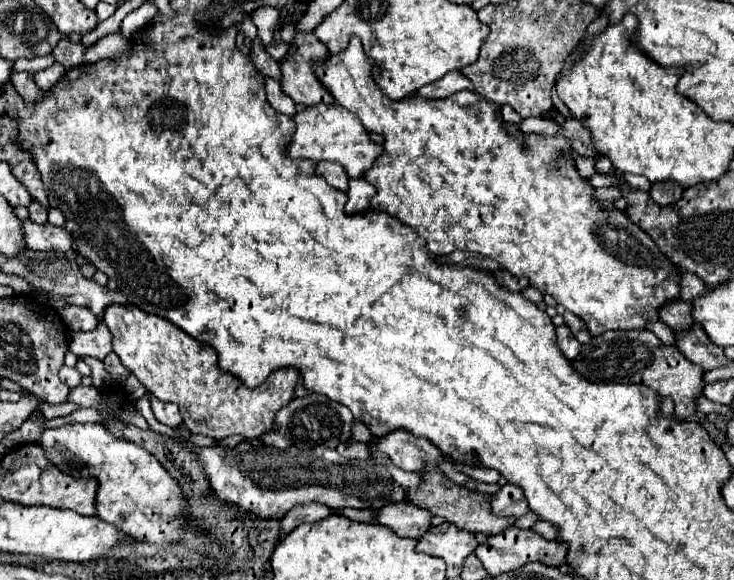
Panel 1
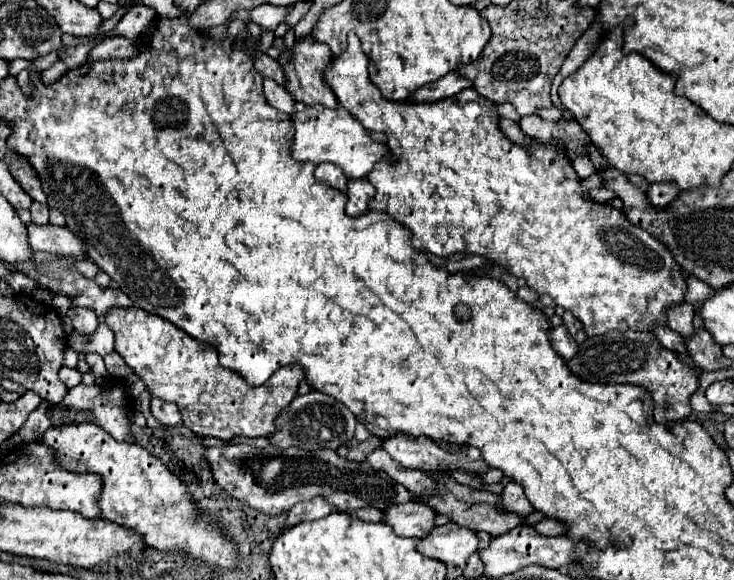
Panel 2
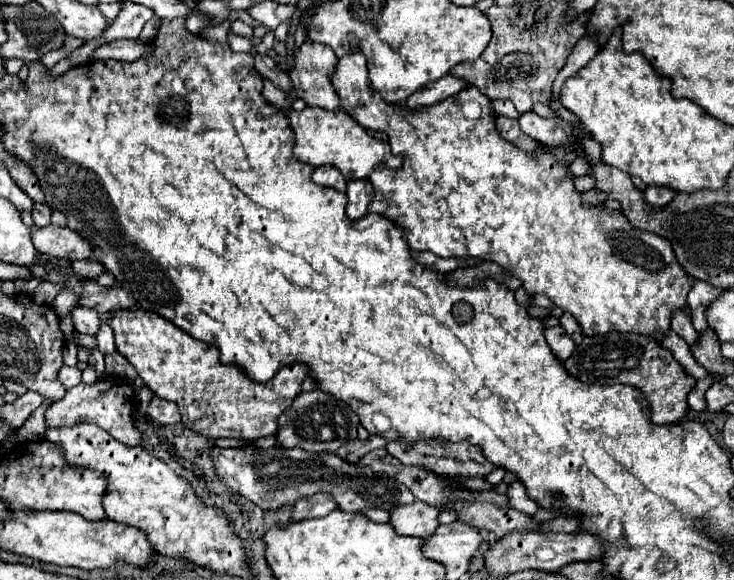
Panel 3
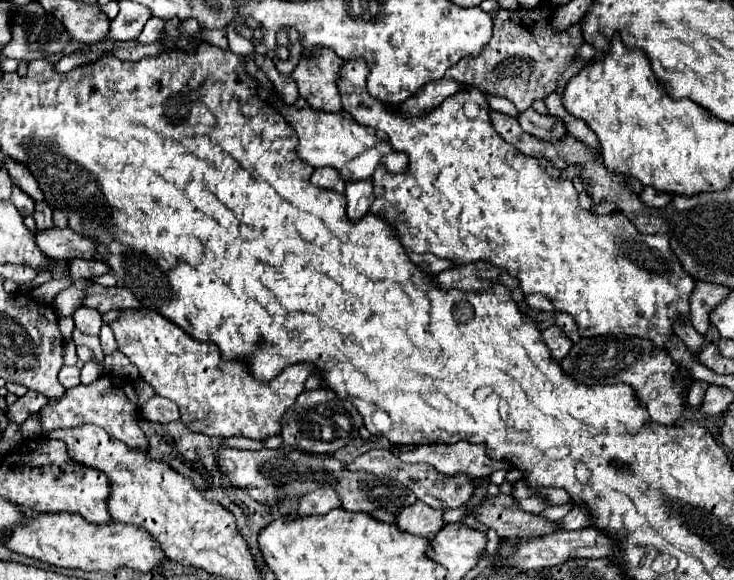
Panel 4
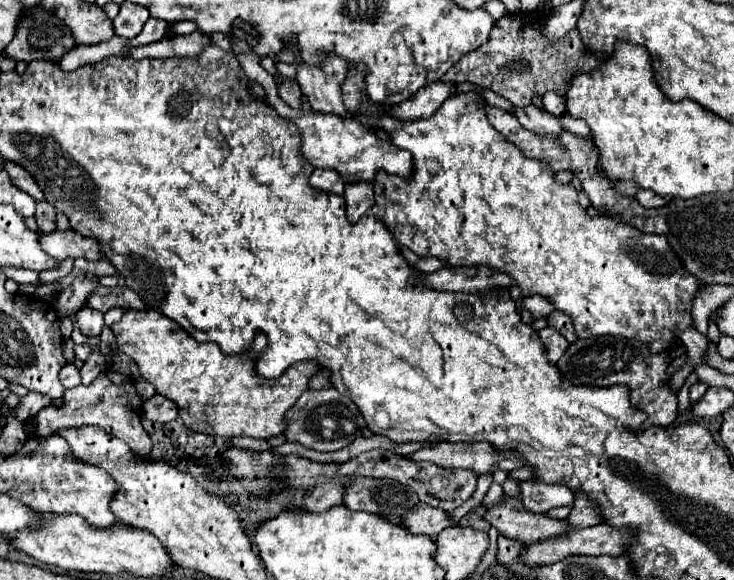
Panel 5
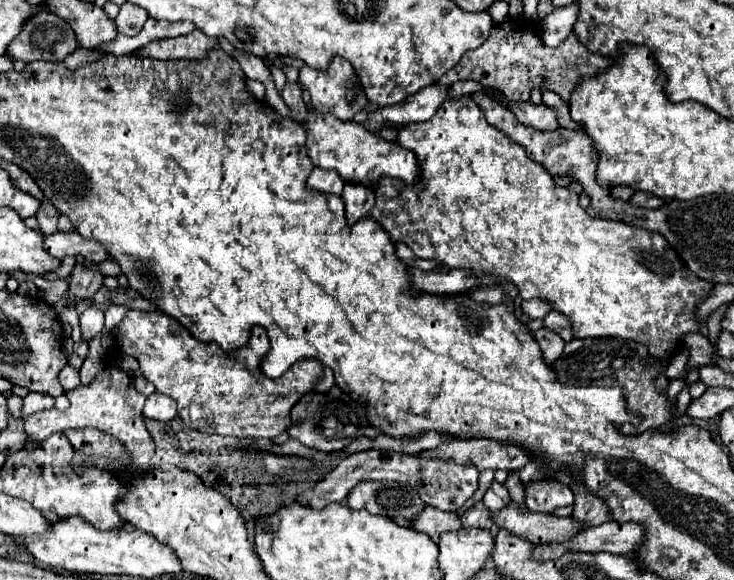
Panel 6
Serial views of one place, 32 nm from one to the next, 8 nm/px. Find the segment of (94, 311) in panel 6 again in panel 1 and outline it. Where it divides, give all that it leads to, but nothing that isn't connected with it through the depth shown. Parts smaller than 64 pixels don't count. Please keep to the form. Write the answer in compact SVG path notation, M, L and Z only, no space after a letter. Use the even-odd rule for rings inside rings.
M66 306L60 312L62 320L74 330L74 332L88 332L94 330L98 324L98 318L88 310L88 308L76 308L76 306Z

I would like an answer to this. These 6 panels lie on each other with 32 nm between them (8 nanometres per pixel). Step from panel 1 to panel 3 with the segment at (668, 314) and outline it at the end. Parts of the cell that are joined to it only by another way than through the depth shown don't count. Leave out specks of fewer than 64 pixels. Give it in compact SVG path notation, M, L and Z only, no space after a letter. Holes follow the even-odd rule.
M684 308L684 310L676 310L670 318L670 328L680 334L688 344L692 344L692 340L696 340L696 330L692 326L692 320L690 320L690 308Z

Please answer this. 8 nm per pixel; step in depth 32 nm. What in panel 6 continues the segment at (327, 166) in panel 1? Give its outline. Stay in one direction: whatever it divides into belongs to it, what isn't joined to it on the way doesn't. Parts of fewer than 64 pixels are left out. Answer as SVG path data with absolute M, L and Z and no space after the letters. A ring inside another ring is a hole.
M314 168L314 172L310 174L308 178L308 186L312 190L318 190L318 192L326 192L326 194L342 194L342 188L344 188L344 180L338 176L338 172L332 172L332 170L320 170L320 168Z

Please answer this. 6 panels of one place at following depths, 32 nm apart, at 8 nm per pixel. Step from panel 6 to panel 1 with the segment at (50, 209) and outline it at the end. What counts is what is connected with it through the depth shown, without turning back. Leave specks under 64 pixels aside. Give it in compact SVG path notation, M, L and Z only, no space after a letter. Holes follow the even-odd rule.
M32 200L32 204L28 206L28 212L30 212L30 220L32 222L36 222L36 224L44 224L46 222L46 208L40 202Z

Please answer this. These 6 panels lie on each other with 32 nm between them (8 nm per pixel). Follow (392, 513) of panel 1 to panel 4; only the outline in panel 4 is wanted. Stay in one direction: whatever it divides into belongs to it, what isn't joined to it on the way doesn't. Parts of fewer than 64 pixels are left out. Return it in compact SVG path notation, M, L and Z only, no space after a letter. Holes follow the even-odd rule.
M416 500L412 506L404 506L396 512L394 524L398 530L414 536L434 536L442 526L442 510L430 508L428 504Z

